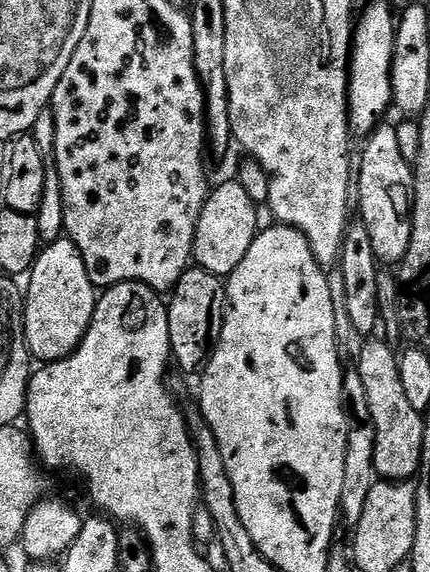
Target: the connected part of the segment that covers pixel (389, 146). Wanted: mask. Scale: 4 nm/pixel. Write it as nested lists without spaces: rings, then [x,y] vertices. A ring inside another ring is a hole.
[[[383,122],[365,137],[361,145],[363,166],[360,186],[356,195],[360,223],[368,228],[372,238],[372,250],[383,265],[401,264],[408,254],[408,238],[412,238],[412,202],[414,201],[414,169],[411,161],[400,154],[393,123]]]

